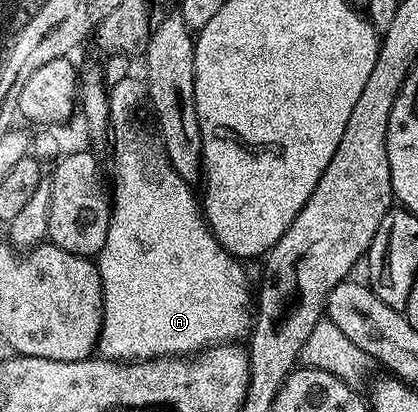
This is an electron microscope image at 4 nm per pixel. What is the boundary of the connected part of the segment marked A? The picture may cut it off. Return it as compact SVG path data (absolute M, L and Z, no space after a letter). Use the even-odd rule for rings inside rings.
M130 77L126 81L118 81L108 92L108 104L110 105L110 135L112 147L112 183L110 179L110 218L108 232L104 247L98 256L100 280L102 281L102 297L104 298L104 323L100 327L100 342L98 351L105 359L117 361L139 361L141 359L158 359L161 357L188 357L193 353L199 353L205 347L215 347L217 343L230 343L240 341L249 334L254 322L254 295L248 292L248 275L244 272L245 264L220 244L214 237L208 223L204 220L201 204L192 196L193 188L185 183L182 177L170 165L170 161L164 155L164 148L151 134L147 135L136 124L136 110L146 99L146 87L139 78Z

